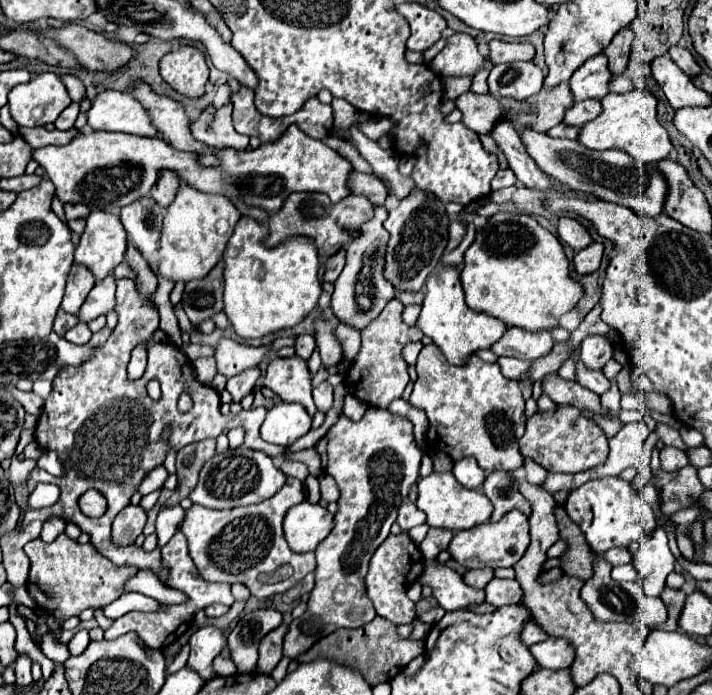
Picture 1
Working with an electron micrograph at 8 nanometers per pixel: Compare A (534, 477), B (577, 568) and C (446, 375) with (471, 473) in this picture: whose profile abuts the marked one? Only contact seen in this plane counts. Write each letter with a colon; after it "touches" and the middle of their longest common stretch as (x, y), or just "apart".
A: apart
B: apart
C: touches (476, 462)

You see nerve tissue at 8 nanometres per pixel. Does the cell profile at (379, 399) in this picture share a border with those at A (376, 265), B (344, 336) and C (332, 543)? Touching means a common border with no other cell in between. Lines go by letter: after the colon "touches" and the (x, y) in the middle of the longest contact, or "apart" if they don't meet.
A: touches (378, 315)
B: touches (360, 347)
C: touches (377, 407)

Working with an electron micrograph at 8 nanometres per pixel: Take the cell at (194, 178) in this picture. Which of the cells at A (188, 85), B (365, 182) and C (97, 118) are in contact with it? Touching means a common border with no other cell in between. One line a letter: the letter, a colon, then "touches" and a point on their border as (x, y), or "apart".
A: apart
B: touches (348, 182)
C: touches (123, 132)

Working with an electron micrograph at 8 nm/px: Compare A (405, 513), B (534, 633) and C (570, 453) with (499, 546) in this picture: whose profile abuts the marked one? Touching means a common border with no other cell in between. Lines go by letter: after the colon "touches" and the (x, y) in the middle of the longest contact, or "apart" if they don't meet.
A: apart
B: apart
C: apart

